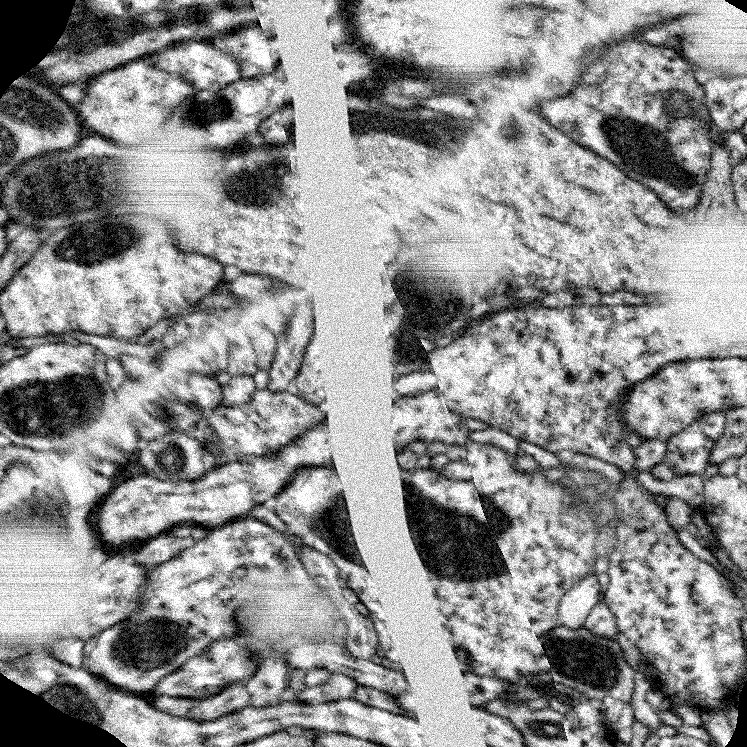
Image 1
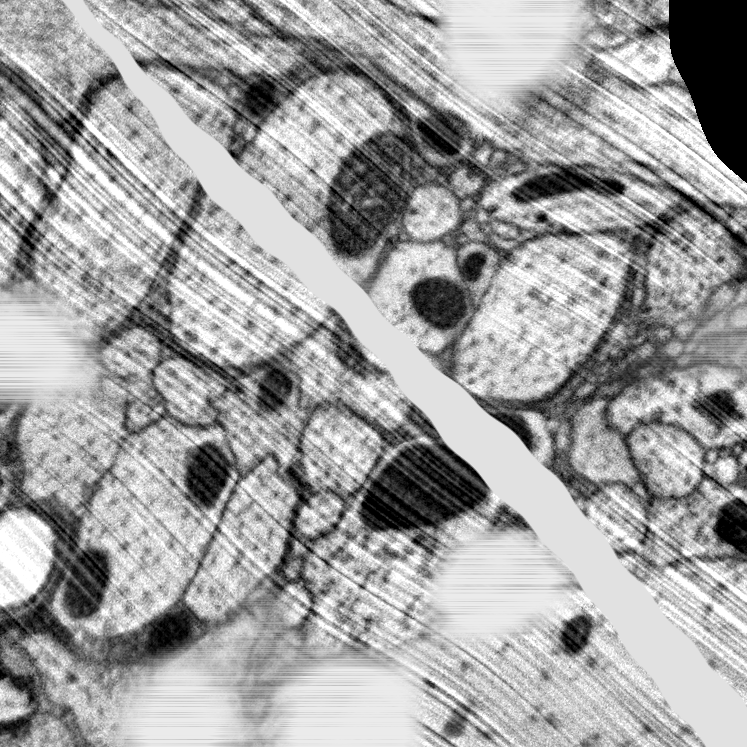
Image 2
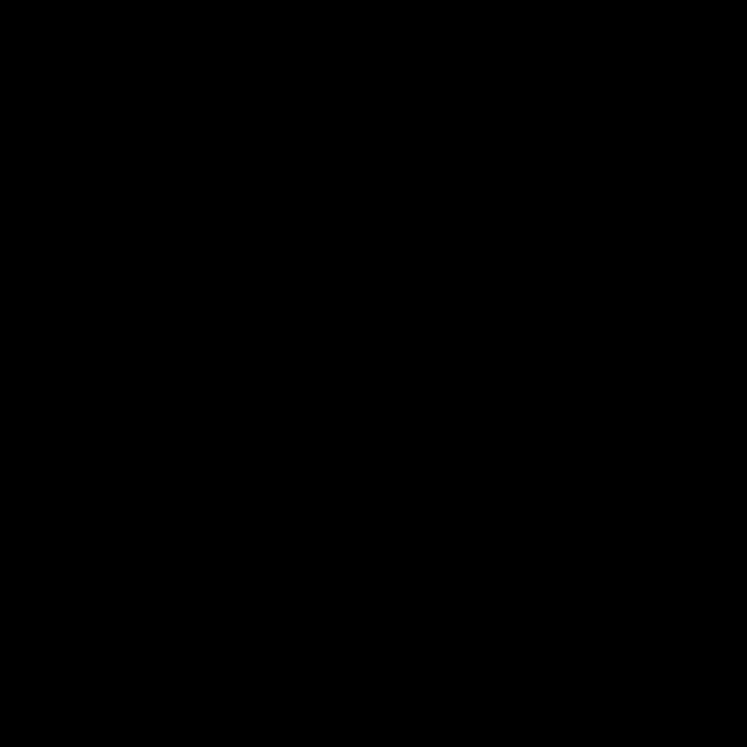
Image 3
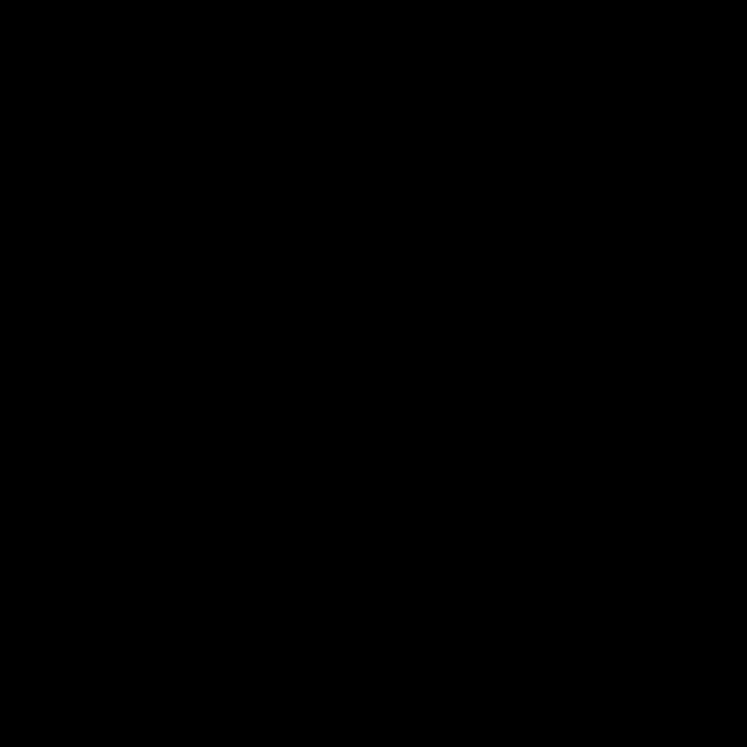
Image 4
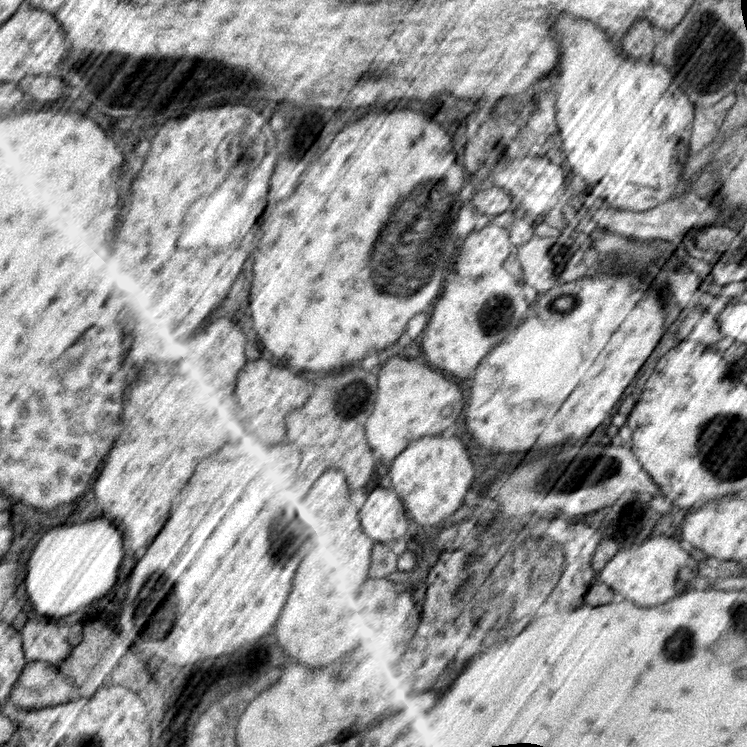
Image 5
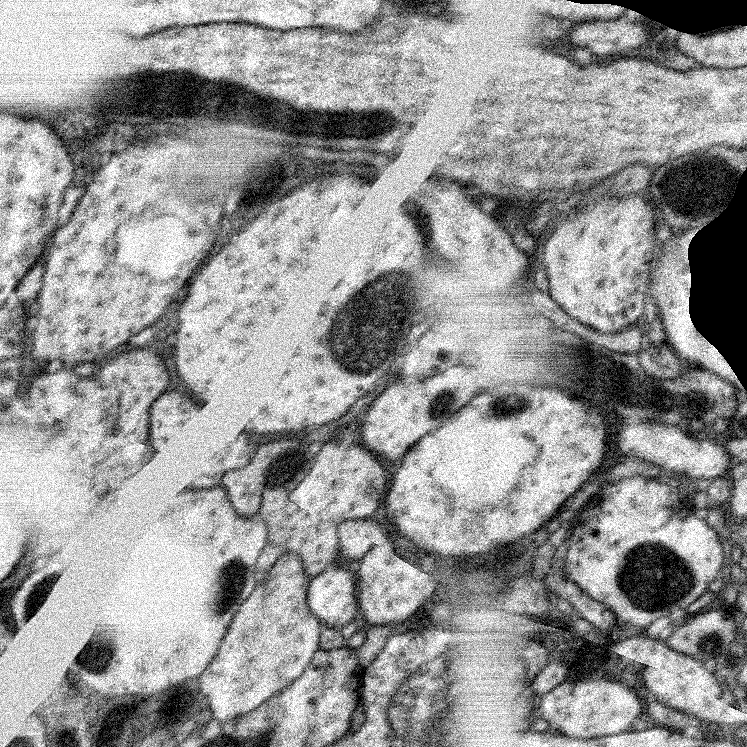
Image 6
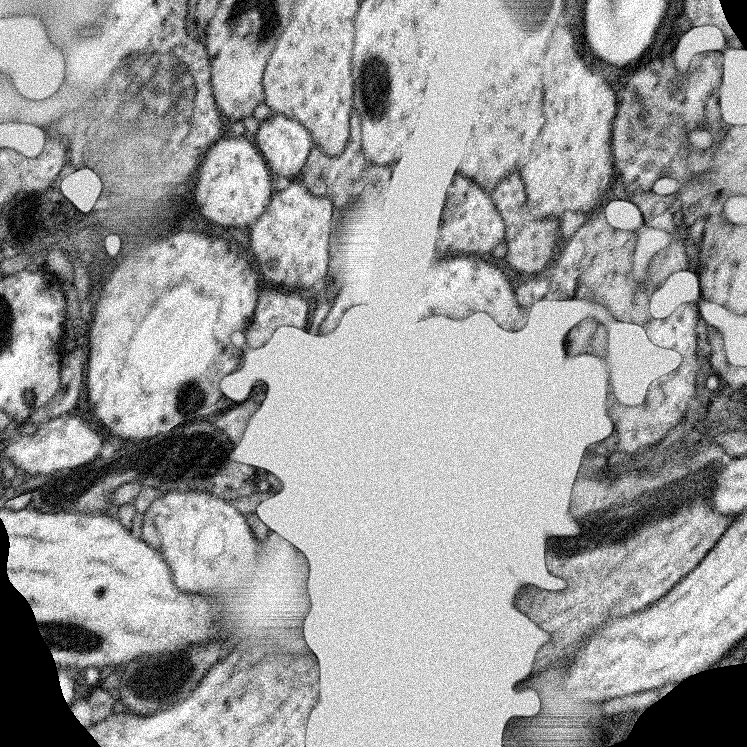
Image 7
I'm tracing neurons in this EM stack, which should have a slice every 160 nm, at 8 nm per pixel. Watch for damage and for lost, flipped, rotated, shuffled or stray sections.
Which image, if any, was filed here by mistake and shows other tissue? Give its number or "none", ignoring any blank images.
1

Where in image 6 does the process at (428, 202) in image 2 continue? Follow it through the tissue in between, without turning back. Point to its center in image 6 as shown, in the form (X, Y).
(439, 348)

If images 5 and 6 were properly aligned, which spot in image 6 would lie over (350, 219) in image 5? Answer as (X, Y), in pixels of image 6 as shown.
(300, 263)

